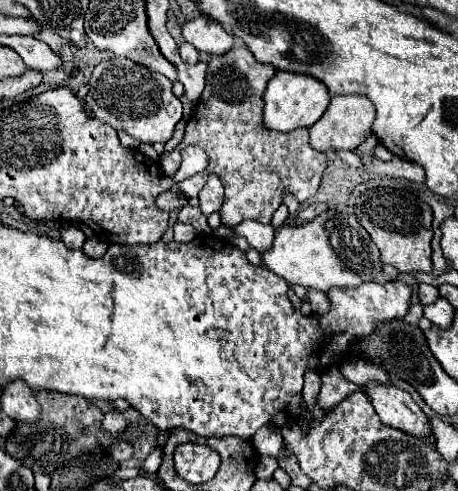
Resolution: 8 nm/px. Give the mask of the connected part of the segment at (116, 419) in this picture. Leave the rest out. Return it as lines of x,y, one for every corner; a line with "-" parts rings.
117,409
105,413
105,419
103,419
103,427
111,433
117,433
117,431
123,431
127,427
127,421
123,417
123,413
119,413

